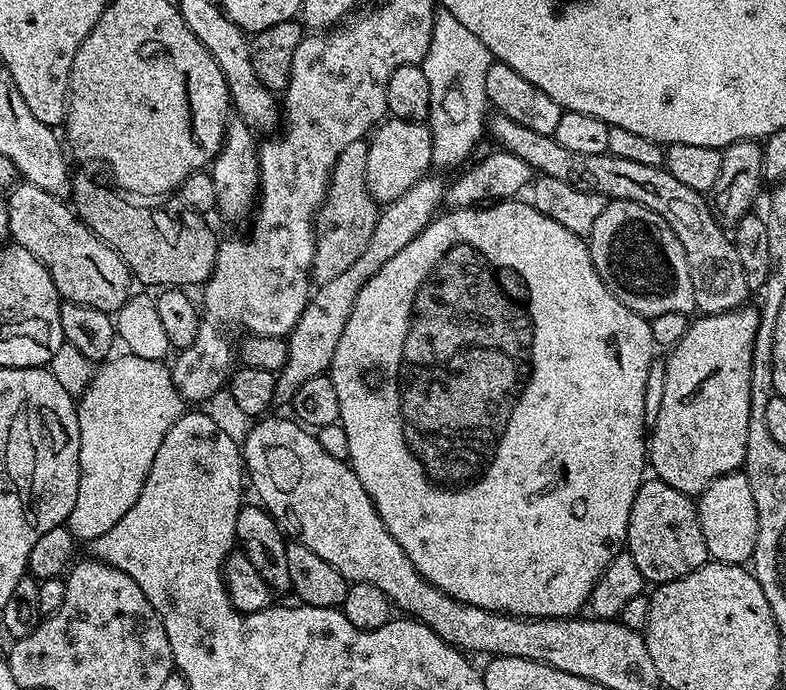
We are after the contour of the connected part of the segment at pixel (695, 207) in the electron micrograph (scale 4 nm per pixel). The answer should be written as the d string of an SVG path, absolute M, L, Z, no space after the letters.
M499 114L487 121L486 132L489 137L492 135L497 149L514 153L539 175L558 178L558 182L566 182L566 186L574 186L574 190L602 194L605 201L638 202L658 213L670 230L674 230L678 242L682 242L682 250L686 250L686 262L694 282L694 302L703 315L722 314L749 303L750 289L746 286L746 273L742 271L742 262L738 259L735 239L729 233L727 236L725 225L716 221L705 193L690 190L690 186L678 182L678 178L674 178L667 168L642 166L642 162L630 162L630 158L618 158L609 151L578 154L574 150L566 150L566 146L558 143L555 136L538 134Z

